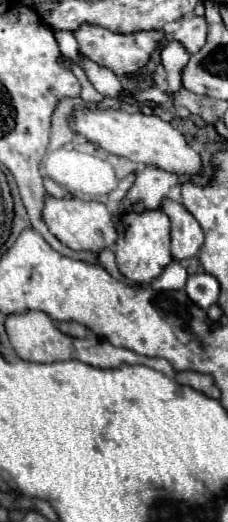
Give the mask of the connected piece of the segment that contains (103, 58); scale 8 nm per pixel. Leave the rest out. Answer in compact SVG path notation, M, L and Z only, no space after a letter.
M84 24L80 30L72 32L78 40L78 50L82 56L90 58L92 62L112 70L116 76L130 76L138 74L152 58L152 54L160 48L160 42L164 42L166 32L162 30L142 30L136 34L112 34L110 30L104 30L96 24Z

